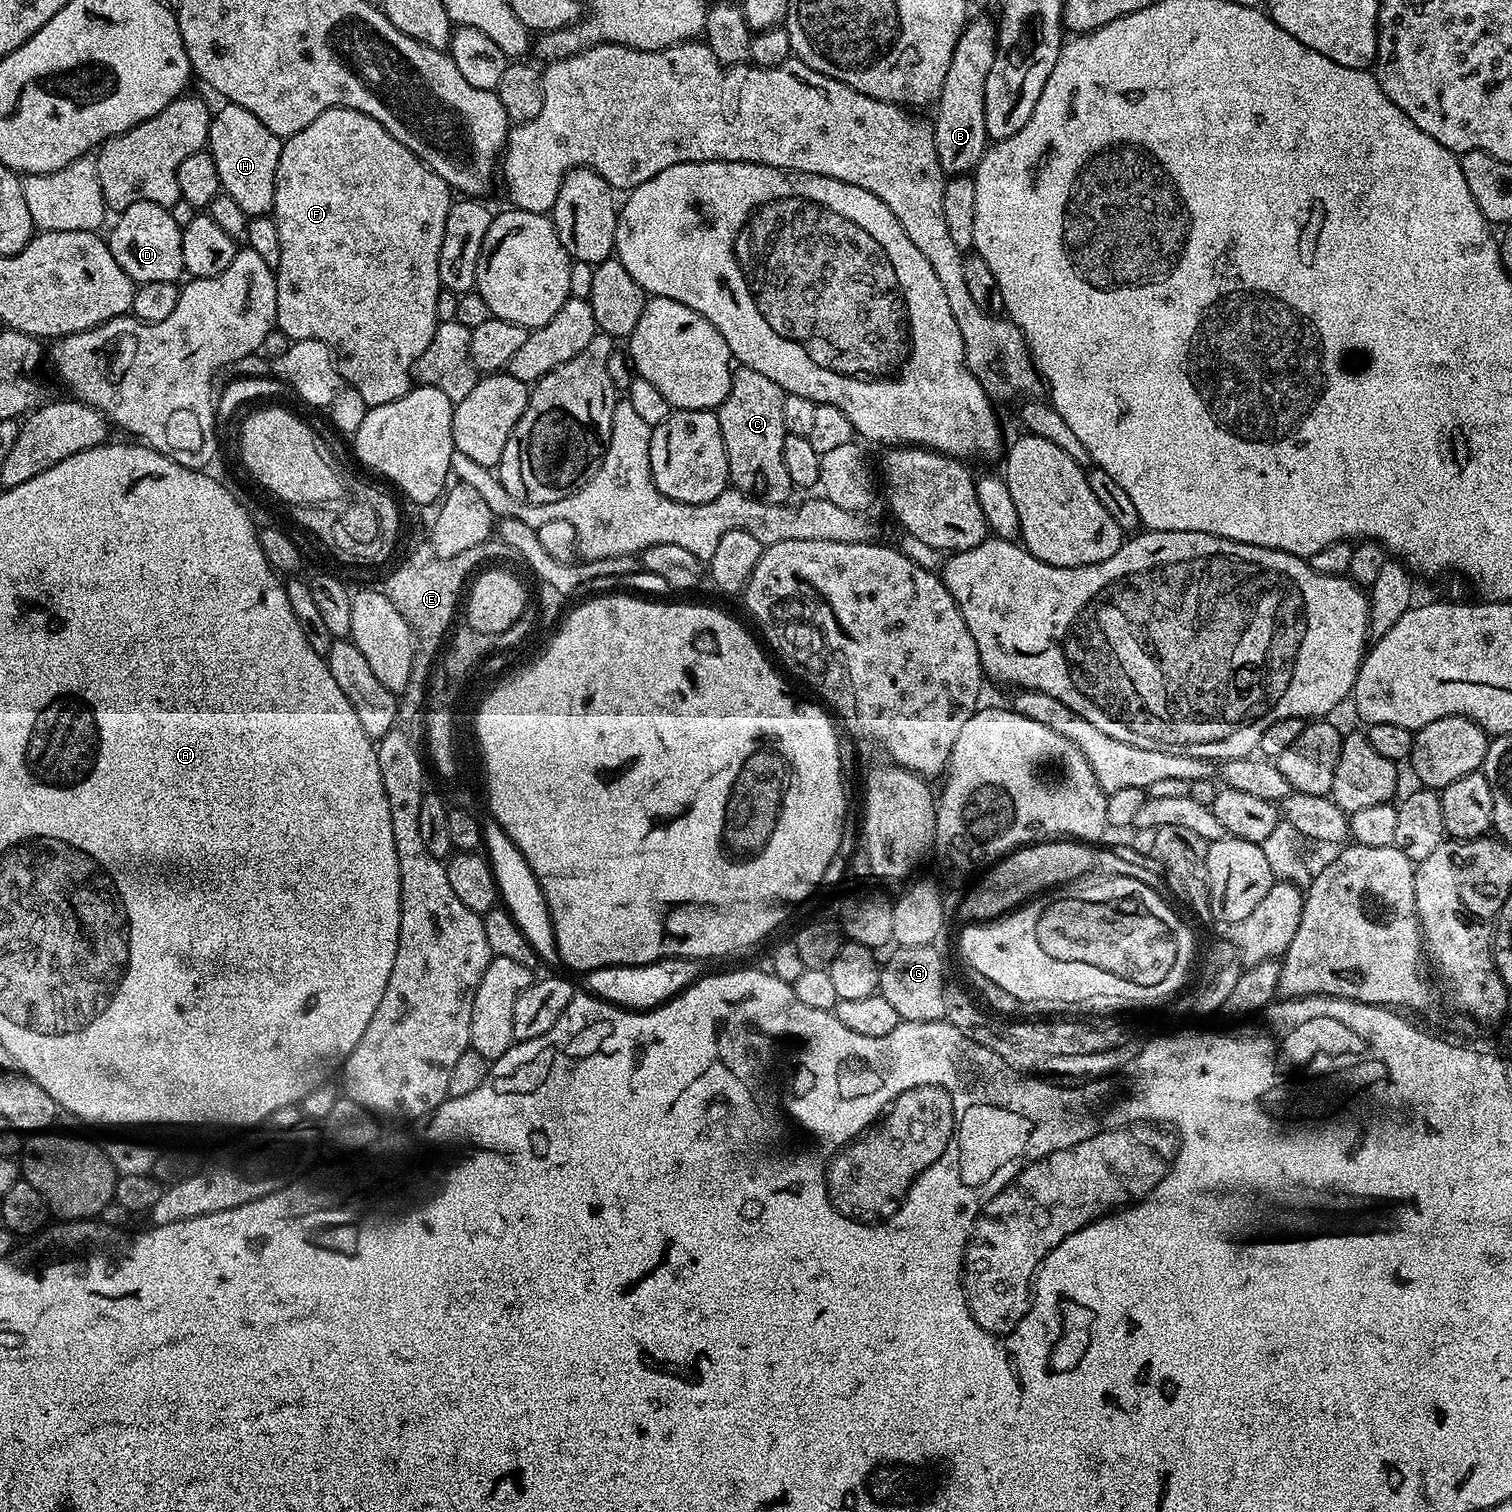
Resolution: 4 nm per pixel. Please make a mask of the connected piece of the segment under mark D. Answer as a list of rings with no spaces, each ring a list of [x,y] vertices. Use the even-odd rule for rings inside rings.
[[[134,202],[130,207],[115,217],[116,225],[112,233],[107,233],[106,239],[110,246],[110,254],[114,254],[114,262],[126,270],[126,274],[136,283],[146,282],[176,282],[185,275],[182,262],[182,230],[177,222],[171,218],[169,209],[154,202]]]

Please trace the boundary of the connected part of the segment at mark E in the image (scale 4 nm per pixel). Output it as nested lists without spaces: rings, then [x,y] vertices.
[[[489,542],[474,546],[474,550],[462,550],[462,554],[457,556],[445,557],[436,555],[428,546],[416,548],[385,578],[382,591],[388,595],[390,602],[394,602],[394,610],[398,610],[398,614],[402,614],[402,618],[406,618],[412,631],[415,648],[412,654],[410,682],[406,682],[406,690],[398,700],[401,721],[412,720],[416,715],[418,717],[421,715],[426,704],[424,683],[427,682],[428,671],[432,668],[431,652],[439,646],[440,639],[442,639],[442,644],[453,627],[452,619],[456,616],[456,603],[459,600],[461,603],[466,581],[481,567],[479,564],[487,556],[495,554],[495,547],[497,548],[495,543]]]

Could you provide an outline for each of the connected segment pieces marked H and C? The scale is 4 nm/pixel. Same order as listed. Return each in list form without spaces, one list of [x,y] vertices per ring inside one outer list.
[[[221,103],[220,109],[212,112],[212,124],[208,127],[207,151],[212,153],[214,166],[218,166],[220,175],[220,187],[223,195],[234,198],[238,206],[248,217],[266,216],[271,213],[272,203],[274,202],[274,186],[276,185],[276,175],[278,174],[278,158],[282,154],[284,140],[275,136],[250,110],[242,110],[242,106],[237,104]]]
[[[743,366],[737,367],[732,374],[730,394],[715,409],[718,426],[722,426],[722,442],[726,442],[726,462],[731,487],[740,492],[761,500],[767,504],[782,504],[794,492],[790,482],[790,474],[786,474],[786,462],[782,462],[782,442],[786,435],[784,429],[784,400],[786,394],[766,374],[758,374],[758,370],[750,370]]]

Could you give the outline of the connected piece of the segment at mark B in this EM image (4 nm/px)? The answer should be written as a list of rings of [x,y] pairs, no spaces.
[[[984,16],[969,19],[965,24],[958,46],[954,46],[954,58],[950,58],[950,70],[946,70],[946,82],[942,82],[942,94],[934,105],[938,162],[949,177],[975,173],[990,147],[984,107],[986,78],[996,53],[996,25],[995,19],[987,20]]]

